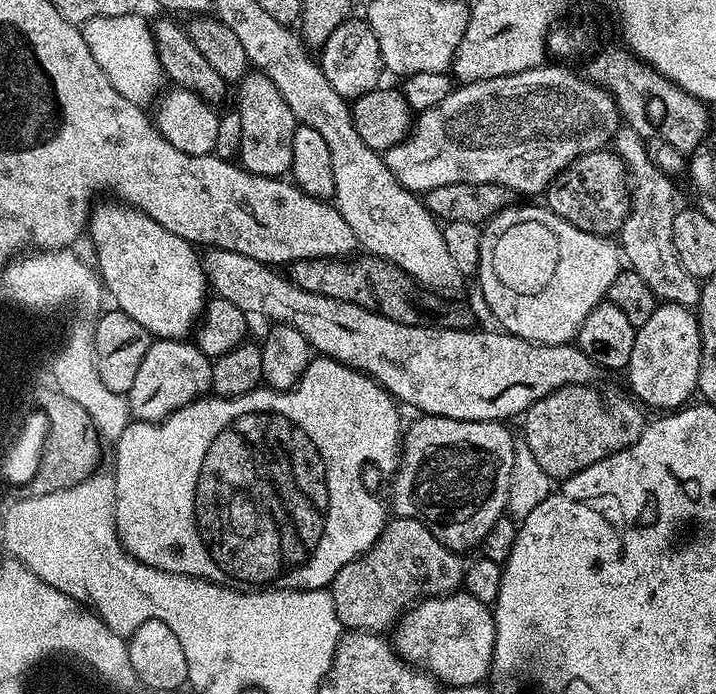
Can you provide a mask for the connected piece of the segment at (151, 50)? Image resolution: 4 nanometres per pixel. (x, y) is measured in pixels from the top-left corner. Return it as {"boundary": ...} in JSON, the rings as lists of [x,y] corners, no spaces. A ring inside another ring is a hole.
{"boundary":[[[140,14],[99,16],[83,25],[82,31],[90,54],[94,54],[94,62],[102,66],[106,78],[110,78],[110,86],[114,86],[122,98],[130,98],[130,102],[141,106],[148,106],[157,99],[160,83],[165,83],[166,77],[160,68],[152,25],[147,19],[144,21]]]}

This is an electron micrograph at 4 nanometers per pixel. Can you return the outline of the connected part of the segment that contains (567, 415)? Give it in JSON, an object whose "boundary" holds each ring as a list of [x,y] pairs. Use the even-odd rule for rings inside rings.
{"boundary":[[[595,383],[567,384],[534,402],[523,413],[524,436],[522,442],[527,445],[530,454],[534,454],[534,462],[546,470],[553,481],[563,482],[574,474],[594,466],[594,462],[602,462],[602,458],[610,458],[610,454],[618,454],[626,450],[644,432],[646,417],[643,416],[641,405],[635,399],[623,396],[612,388],[596,388]]]}

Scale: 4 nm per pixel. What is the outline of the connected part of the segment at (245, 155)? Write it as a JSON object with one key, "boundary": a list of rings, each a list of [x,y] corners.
{"boundary":[[[249,70],[242,77],[238,91],[240,91],[240,97],[237,98],[235,107],[242,118],[242,142],[240,143],[240,155],[238,157],[240,167],[247,172],[253,172],[255,176],[283,177],[292,167],[294,130],[297,125],[290,106],[286,106],[282,94],[278,94],[278,86],[274,86],[274,82],[270,82],[270,78],[266,78],[266,74],[255,70]]]}

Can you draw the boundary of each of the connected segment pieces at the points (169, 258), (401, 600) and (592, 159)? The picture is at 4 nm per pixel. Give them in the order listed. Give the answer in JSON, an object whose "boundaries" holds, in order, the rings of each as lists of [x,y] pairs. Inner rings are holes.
{"boundaries":[[[[112,198],[105,200],[108,200],[105,204],[97,203],[93,207],[86,232],[89,237],[92,235],[92,244],[96,247],[94,264],[102,277],[107,295],[109,292],[116,299],[115,307],[130,314],[130,318],[139,322],[153,338],[185,339],[197,327],[210,296],[208,275],[204,272],[201,253],[186,238],[170,234],[166,226],[158,226],[158,222],[154,222],[154,218],[150,218],[145,212],[139,212],[136,208]]],[[[396,516],[385,523],[382,534],[369,552],[342,566],[342,570],[338,570],[338,574],[333,578],[330,591],[336,616],[345,629],[387,633],[413,604],[419,604],[429,596],[447,596],[457,591],[464,583],[465,567],[465,561],[442,542],[438,542],[438,538],[434,538],[434,534],[421,520]]],[[[612,150],[591,152],[579,156],[563,168],[548,183],[546,207],[549,212],[558,214],[566,222],[578,226],[578,230],[595,236],[615,237],[628,216],[630,203],[630,181],[628,169]]]]}

